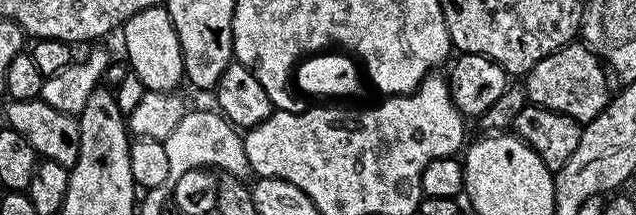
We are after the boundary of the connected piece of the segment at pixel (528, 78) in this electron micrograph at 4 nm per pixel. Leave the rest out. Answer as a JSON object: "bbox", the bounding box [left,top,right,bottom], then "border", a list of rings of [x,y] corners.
{"bbox":[523,42,610,126],"border":[[[584,42],[563,45],[559,50],[547,54],[523,77],[526,101],[540,108],[567,114],[584,126],[608,106],[610,73],[601,57],[597,56]]]}

